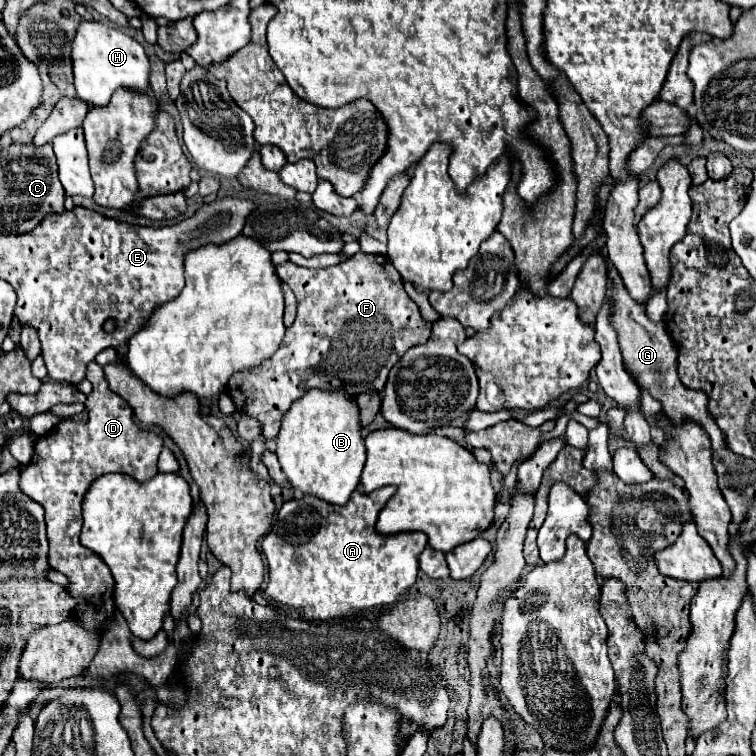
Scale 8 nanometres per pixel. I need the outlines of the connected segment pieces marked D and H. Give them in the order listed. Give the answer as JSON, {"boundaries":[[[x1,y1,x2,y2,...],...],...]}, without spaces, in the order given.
{"boundaries":[[[90,362,86,368,86,378,92,382,92,392,88,394,86,408,90,412,88,423,64,420,52,428,50,432,42,434,34,444,34,456,24,466,20,466,20,490,34,502,44,508,46,516,46,536,48,536,48,564,54,570,60,570,68,578,66,592,72,598,78,598,78,606,74,608,76,622,82,628,94,630,98,634,106,632,110,620,114,616,114,600,112,588,114,578,106,564,94,556,88,548,78,544,80,528,82,528,82,500,86,490,90,488,92,480,104,474,126,474,134,476,136,482,146,482,154,476,156,462,160,450,164,446,162,438,154,432,134,430,134,412,118,394,110,392,104,370,96,362]],[[82,20,72,40,72,72,78,98,92,106,106,106,116,88,126,86,136,92,150,90,150,62,144,48,128,34,114,26,106,26,94,20]]]}

